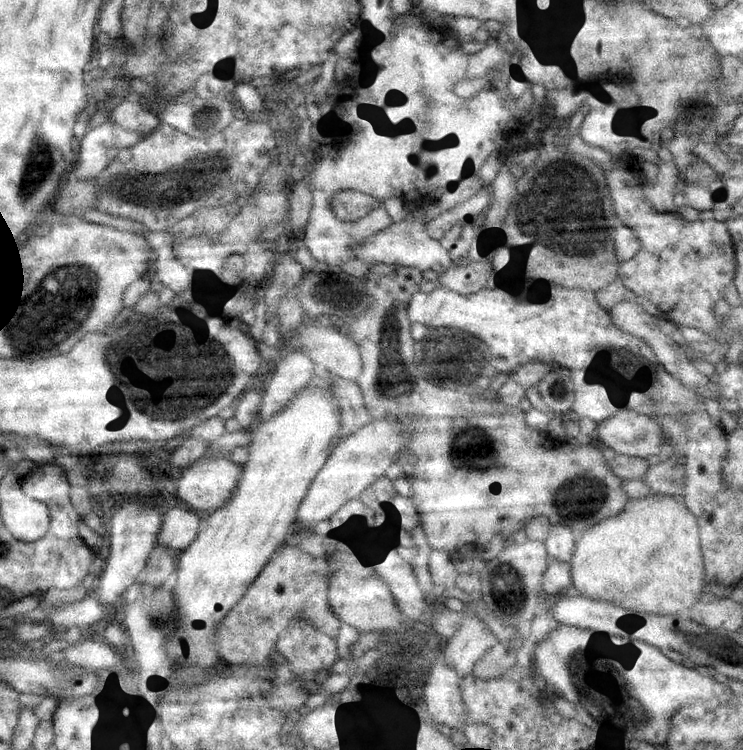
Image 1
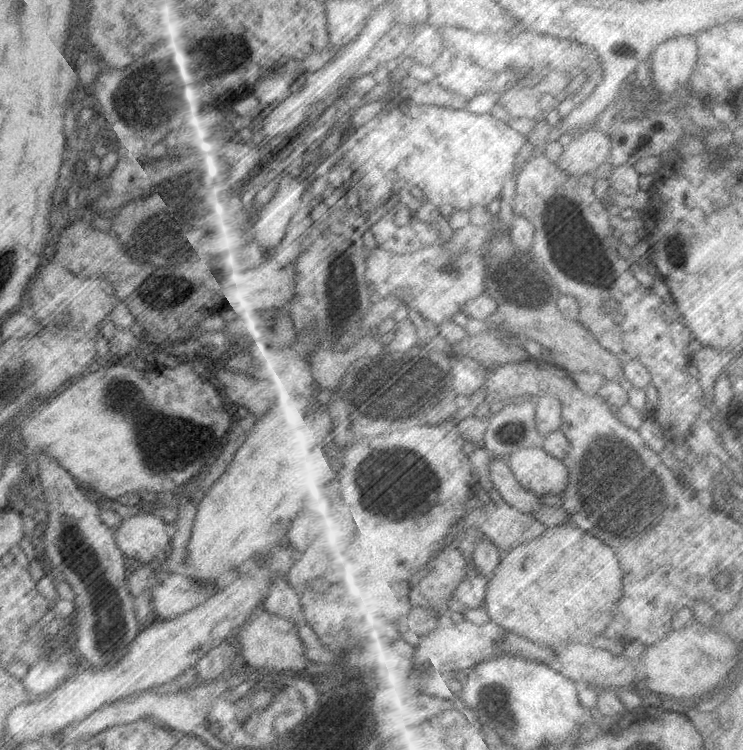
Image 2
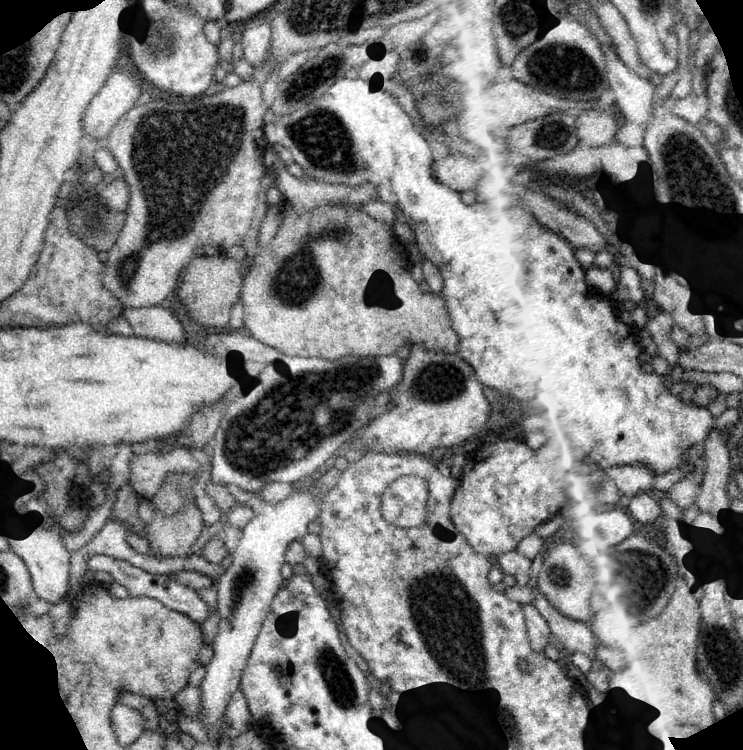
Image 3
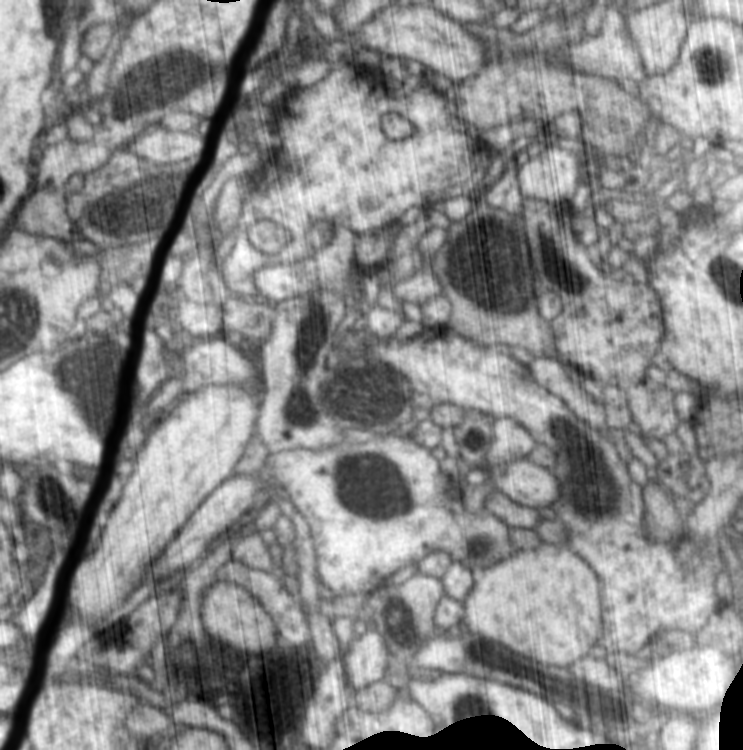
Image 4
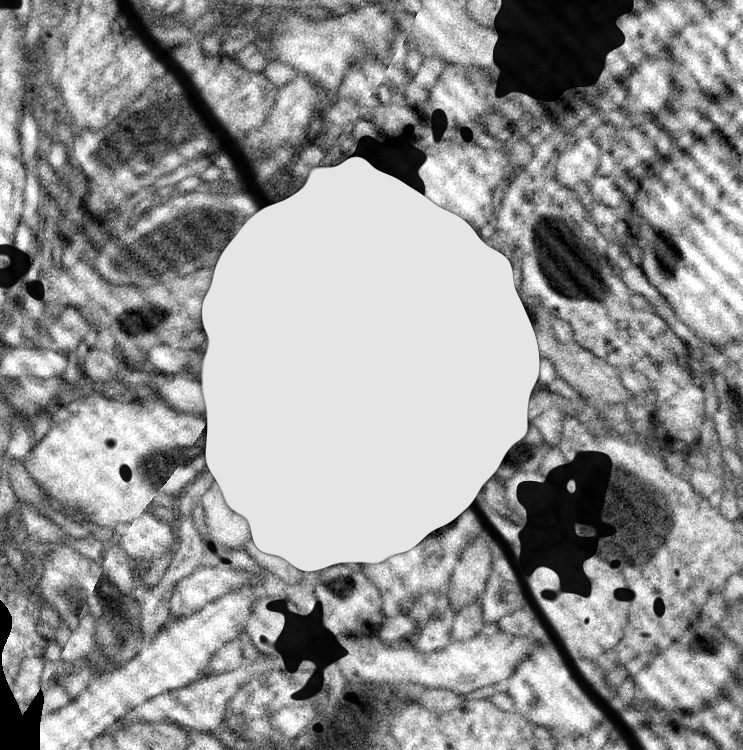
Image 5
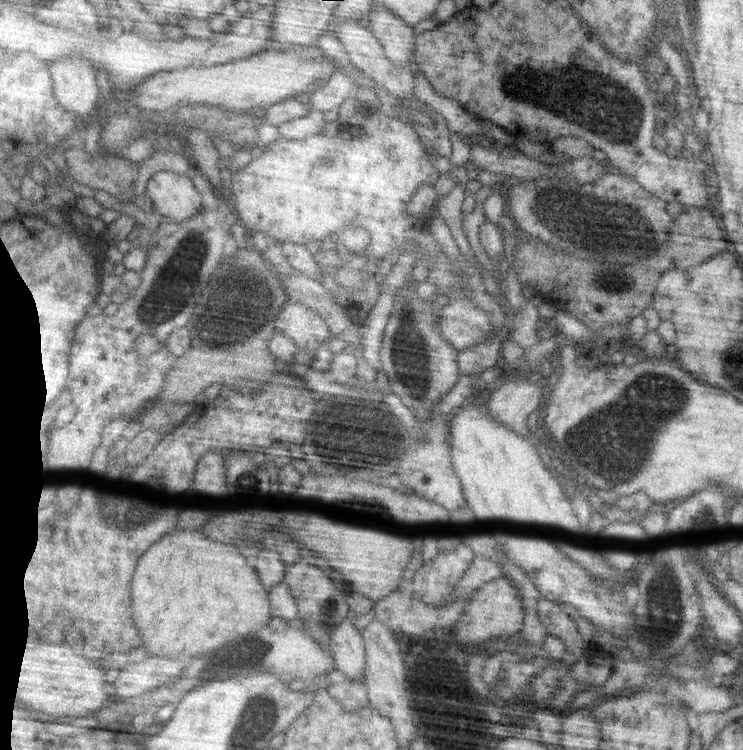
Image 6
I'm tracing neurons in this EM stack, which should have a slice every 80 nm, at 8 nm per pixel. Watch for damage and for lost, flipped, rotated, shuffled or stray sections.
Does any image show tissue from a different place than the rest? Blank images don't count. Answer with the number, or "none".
3

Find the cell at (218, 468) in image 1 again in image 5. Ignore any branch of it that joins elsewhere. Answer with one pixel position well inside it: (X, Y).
(144, 537)

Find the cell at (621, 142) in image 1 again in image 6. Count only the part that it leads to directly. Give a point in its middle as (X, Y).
(174, 198)

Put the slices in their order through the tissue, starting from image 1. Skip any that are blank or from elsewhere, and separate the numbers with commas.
1, 4, 6, 2, 5

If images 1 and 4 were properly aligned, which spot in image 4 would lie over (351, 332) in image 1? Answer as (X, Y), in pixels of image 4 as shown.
(265, 362)

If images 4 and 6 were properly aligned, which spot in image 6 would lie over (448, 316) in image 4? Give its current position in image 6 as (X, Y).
(277, 352)

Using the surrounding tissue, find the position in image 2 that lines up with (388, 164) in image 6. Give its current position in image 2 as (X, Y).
(363, 128)

